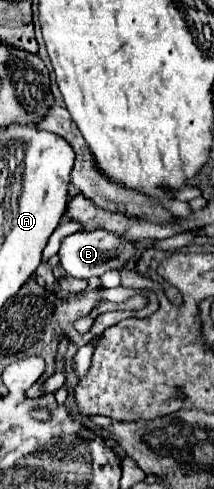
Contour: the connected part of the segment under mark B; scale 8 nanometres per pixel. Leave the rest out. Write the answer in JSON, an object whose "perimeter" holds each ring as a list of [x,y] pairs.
{"perimeter":[[[104,228],[96,230],[82,230],[72,236],[68,236],[62,242],[62,248],[58,252],[60,264],[66,270],[68,276],[74,278],[92,278],[92,276],[102,276],[108,270],[122,270],[134,256],[136,256],[136,242],[126,240],[124,236],[118,236],[114,232],[108,232]]]}

